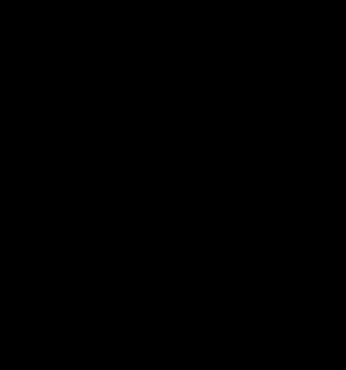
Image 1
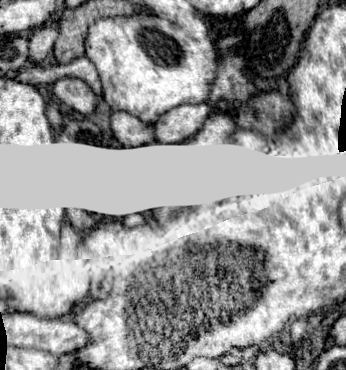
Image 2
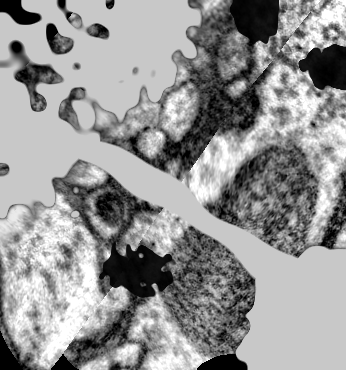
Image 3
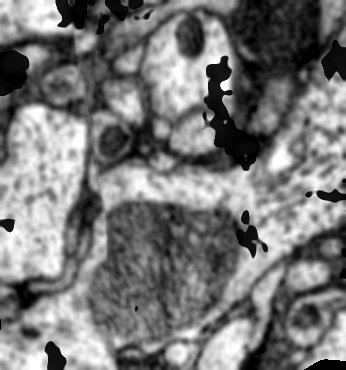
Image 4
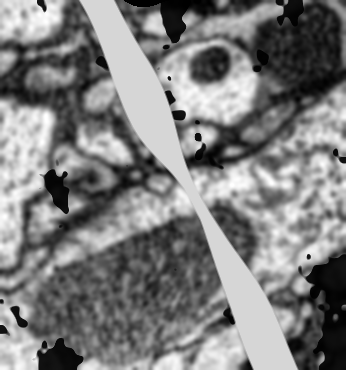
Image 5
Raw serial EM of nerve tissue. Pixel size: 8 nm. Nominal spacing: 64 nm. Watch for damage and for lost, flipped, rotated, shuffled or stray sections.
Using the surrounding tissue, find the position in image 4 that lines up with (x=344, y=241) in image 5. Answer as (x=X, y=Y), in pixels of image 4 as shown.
(x=294, y=243)

